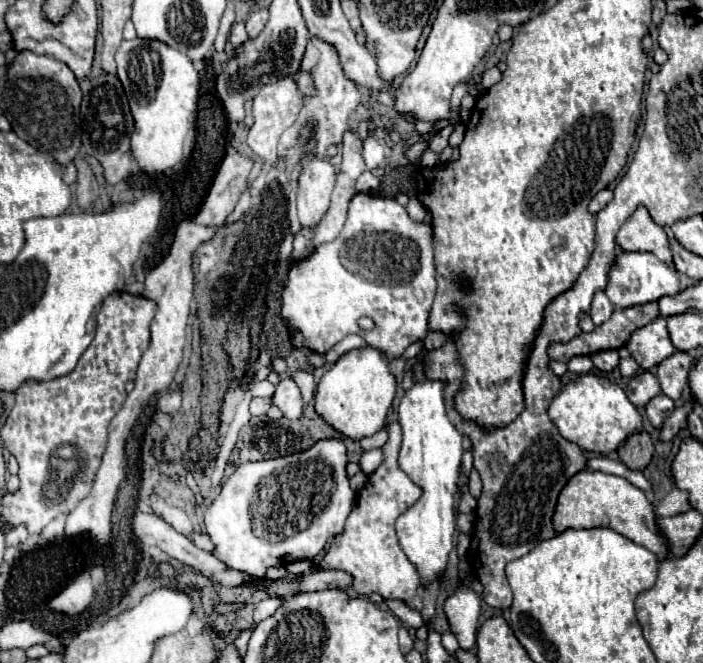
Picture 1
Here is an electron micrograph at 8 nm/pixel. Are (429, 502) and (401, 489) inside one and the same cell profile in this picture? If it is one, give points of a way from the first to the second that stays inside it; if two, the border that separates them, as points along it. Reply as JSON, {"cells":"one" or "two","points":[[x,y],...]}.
{"cells":"two","points":[[400,450],[398,455],[399,466],[415,484],[422,488],[422,496],[417,500],[416,504],[407,508],[407,511],[398,517],[396,531]]}

